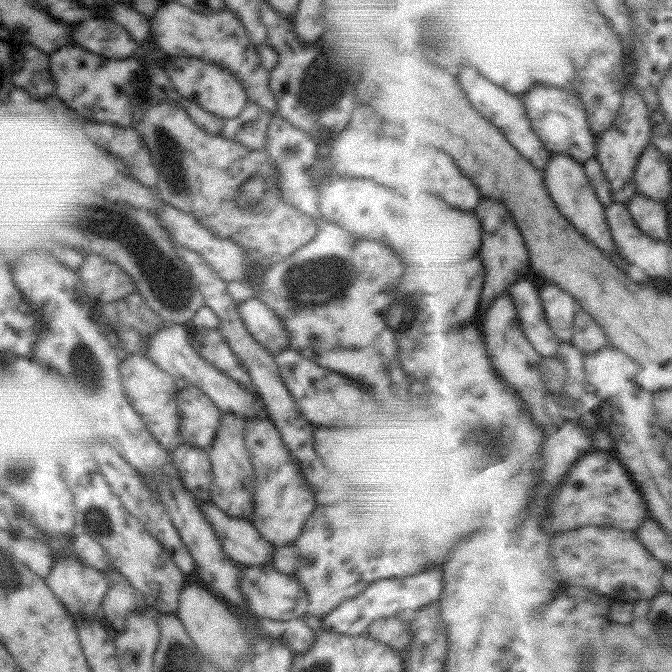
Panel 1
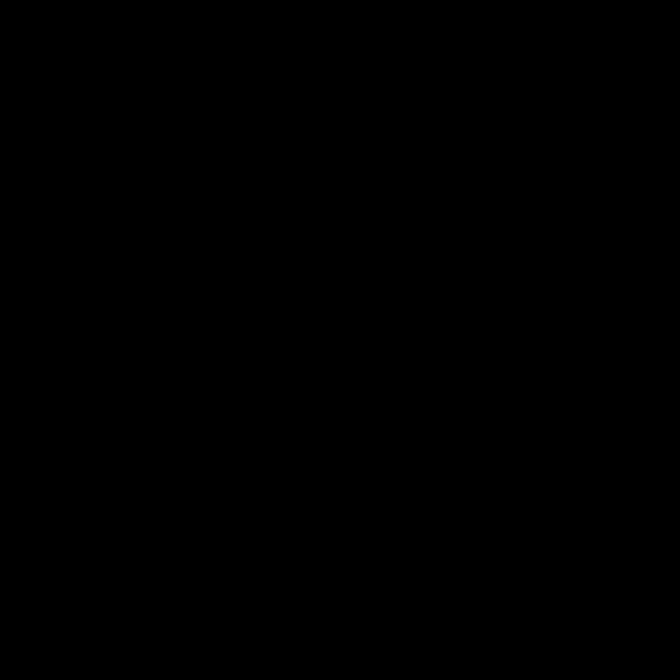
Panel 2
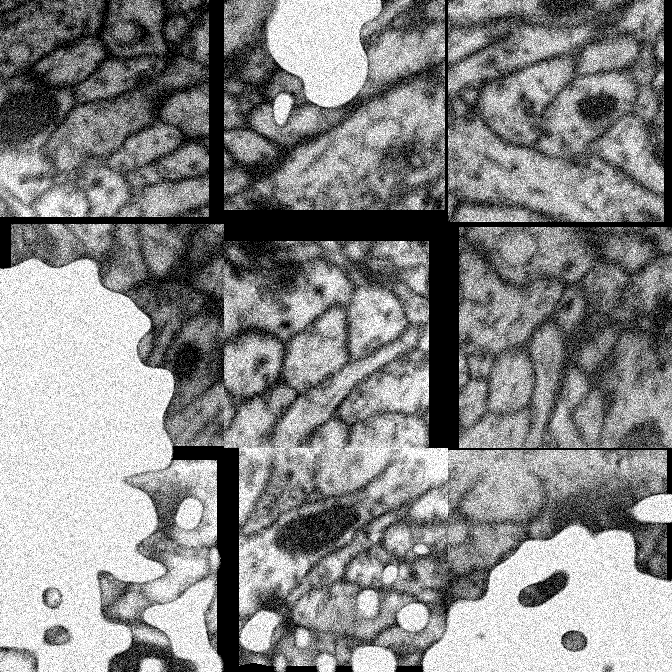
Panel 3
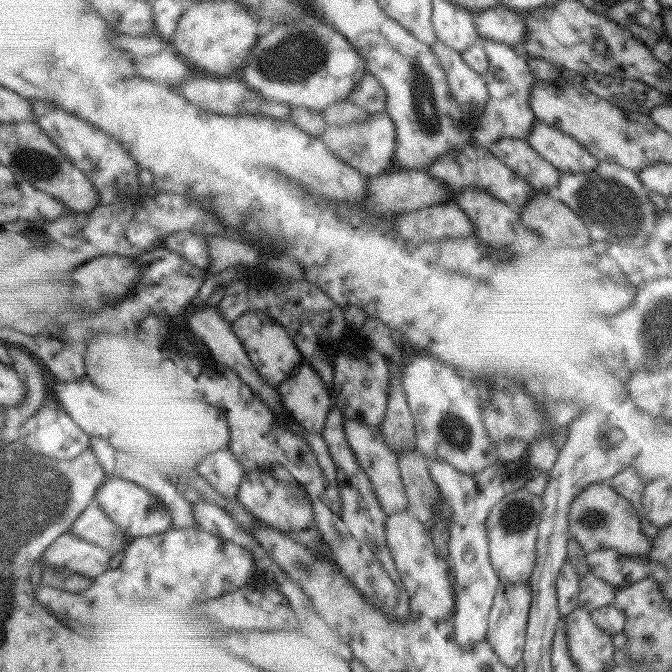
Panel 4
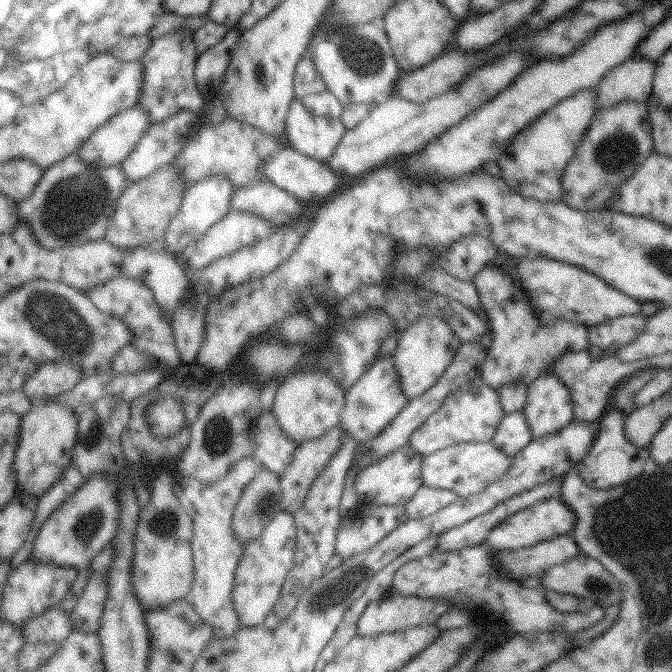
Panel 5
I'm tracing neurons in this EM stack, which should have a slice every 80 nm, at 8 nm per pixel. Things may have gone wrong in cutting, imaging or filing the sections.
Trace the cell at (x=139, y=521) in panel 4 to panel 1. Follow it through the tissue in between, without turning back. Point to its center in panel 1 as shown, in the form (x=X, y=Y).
(x=212, y=628)

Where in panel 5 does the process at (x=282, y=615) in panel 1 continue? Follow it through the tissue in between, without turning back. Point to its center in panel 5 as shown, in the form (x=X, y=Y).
(x=548, y=407)

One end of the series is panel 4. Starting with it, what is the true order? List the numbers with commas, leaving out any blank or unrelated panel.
4, 5, 3, 1

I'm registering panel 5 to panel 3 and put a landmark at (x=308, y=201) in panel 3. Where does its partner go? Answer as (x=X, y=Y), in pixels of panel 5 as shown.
(x=340, y=265)

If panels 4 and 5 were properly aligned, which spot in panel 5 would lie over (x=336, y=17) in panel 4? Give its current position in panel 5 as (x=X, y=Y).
(x=326, y=4)

